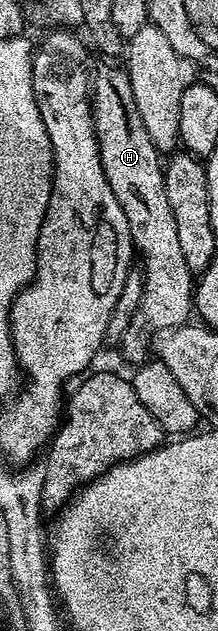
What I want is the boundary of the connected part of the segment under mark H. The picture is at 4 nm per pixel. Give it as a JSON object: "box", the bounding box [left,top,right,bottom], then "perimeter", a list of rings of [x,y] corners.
{"box":[91,67,195,365],"perimeter":[[[101,67],[92,72],[91,102],[103,173],[107,177],[107,185],[111,185],[111,193],[115,193],[115,201],[119,201],[119,209],[123,209],[123,217],[127,217],[127,229],[131,233],[133,250],[139,256],[139,266],[145,281],[139,309],[135,309],[135,317],[131,317],[131,325],[127,325],[127,333],[123,333],[119,344],[119,350],[133,365],[140,365],[150,358],[151,344],[156,336],[163,331],[170,331],[172,327],[184,327],[190,322],[189,313],[191,315],[194,310],[195,275],[187,269],[183,249],[179,246],[175,213],[171,213],[171,205],[167,201],[162,156],[155,149],[151,137],[147,137],[143,117],[139,117],[139,109],[135,109],[135,93],[131,93],[129,72],[117,67]]]}

